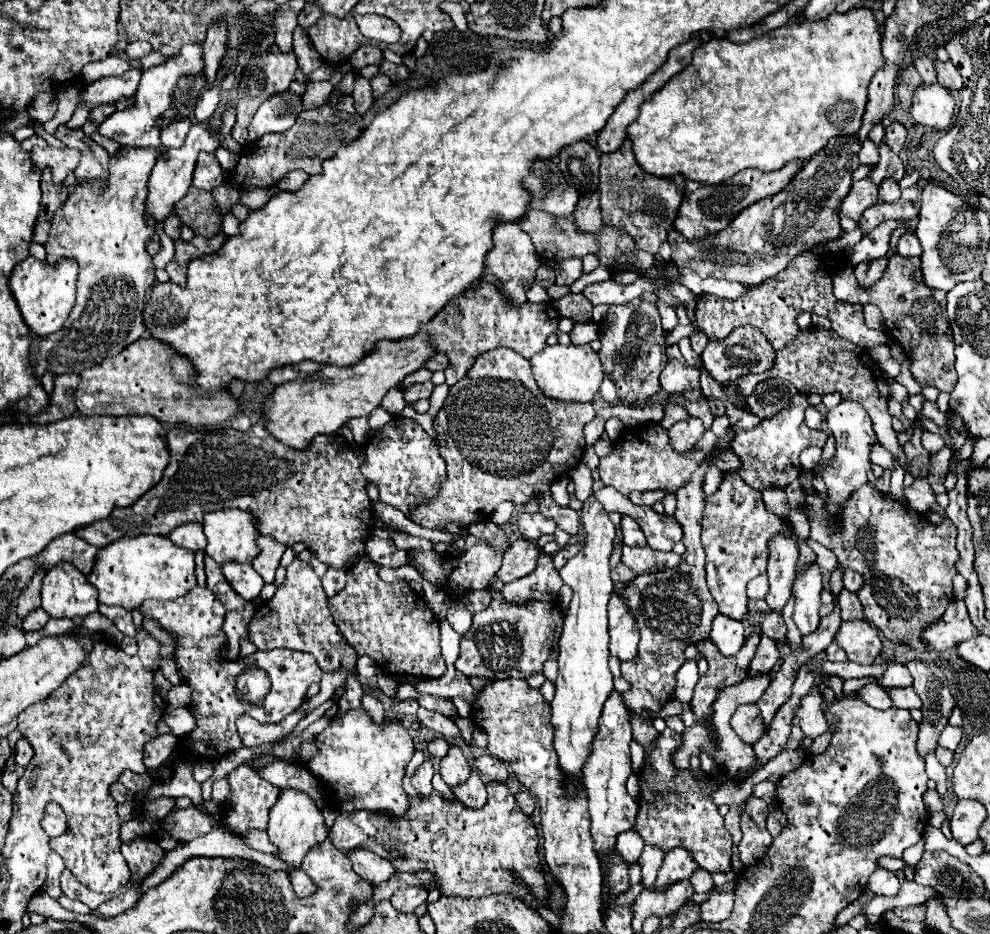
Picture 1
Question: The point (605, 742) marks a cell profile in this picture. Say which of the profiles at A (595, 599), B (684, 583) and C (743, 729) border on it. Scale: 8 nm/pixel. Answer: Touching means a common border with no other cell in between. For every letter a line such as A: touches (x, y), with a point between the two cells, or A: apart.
A: touches (595, 734)
B: touches (630, 714)
C: apart

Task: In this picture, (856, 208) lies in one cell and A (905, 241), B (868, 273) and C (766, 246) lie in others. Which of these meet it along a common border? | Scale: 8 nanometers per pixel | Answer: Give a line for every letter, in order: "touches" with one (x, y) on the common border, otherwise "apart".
A: apart
B: apart
C: touches (843, 200)

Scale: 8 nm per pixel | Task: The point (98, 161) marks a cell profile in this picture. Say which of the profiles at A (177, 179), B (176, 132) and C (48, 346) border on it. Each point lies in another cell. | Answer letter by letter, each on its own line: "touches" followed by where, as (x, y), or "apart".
A: apart
B: apart
C: touches (99, 178)

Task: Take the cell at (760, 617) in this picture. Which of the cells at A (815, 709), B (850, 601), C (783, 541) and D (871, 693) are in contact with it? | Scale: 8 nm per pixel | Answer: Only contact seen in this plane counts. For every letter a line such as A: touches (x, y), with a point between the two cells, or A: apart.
A: apart
B: apart
C: touches (771, 607)
D: apart

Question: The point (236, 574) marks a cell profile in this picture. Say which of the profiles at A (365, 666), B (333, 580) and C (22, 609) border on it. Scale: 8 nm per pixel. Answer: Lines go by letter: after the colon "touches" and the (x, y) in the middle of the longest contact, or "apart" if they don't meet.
A: apart
B: apart
C: apart

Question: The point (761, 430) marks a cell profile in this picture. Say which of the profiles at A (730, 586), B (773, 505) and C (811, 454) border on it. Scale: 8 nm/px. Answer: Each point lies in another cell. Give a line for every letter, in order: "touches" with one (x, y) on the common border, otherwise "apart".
A: touches (748, 483)
B: touches (772, 487)
C: touches (803, 450)

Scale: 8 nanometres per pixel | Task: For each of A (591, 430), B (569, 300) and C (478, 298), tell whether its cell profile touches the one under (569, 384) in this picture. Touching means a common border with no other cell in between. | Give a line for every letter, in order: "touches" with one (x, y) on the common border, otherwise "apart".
A: apart
B: apart
C: touches (537, 352)

